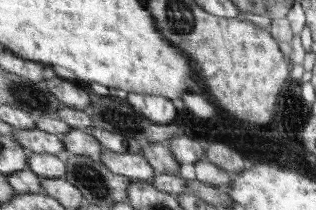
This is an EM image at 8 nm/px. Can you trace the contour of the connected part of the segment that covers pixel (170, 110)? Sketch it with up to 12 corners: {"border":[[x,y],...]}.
{"border":[[134,92],[128,99],[154,124],[176,118],[176,106],[164,96]]}

